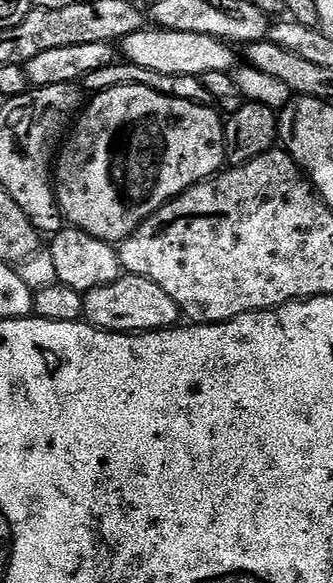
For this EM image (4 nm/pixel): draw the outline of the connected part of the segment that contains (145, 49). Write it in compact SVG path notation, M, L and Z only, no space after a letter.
M144 27L133 35L123 38L121 57L128 65L145 67L161 75L193 75L202 79L209 71L231 73L236 68L235 53L231 49L234 48L228 42L221 41L217 37L197 35L193 31L169 31L158 27Z

